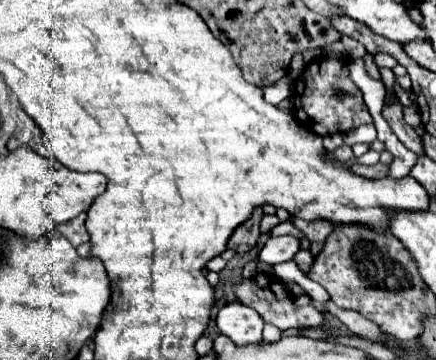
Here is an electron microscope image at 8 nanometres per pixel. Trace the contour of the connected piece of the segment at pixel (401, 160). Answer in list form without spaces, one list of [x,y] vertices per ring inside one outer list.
[[[374,115],[374,125],[378,131],[378,139],[386,145],[386,149],[394,155],[390,167],[388,167],[388,177],[406,177],[412,169],[412,163],[416,163],[416,155],[412,151],[408,151],[398,137],[392,133],[390,125],[384,121],[382,115]]]

